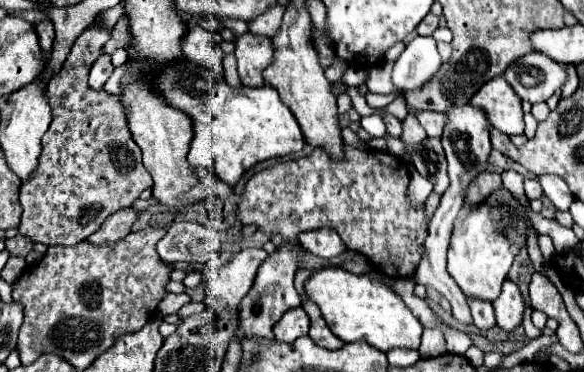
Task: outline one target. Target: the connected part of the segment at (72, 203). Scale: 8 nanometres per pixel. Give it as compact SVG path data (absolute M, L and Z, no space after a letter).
M85 29L73 43L61 71L49 81L47 93L49 103L53 109L53 121L43 135L43 151L39 155L39 165L33 177L29 177L21 185L21 205L23 205L23 217L19 225L19 233L27 235L33 243L43 245L77 245L85 241L93 231L101 227L101 223L113 215L115 211L129 207L145 189L153 185L151 175L143 167L141 161L141 149L131 137L131 131L127 127L127 115L119 101L119 97L107 95L105 91L95 91L87 85L87 75L97 59L101 55L103 45L111 37L111 31L103 29Z

